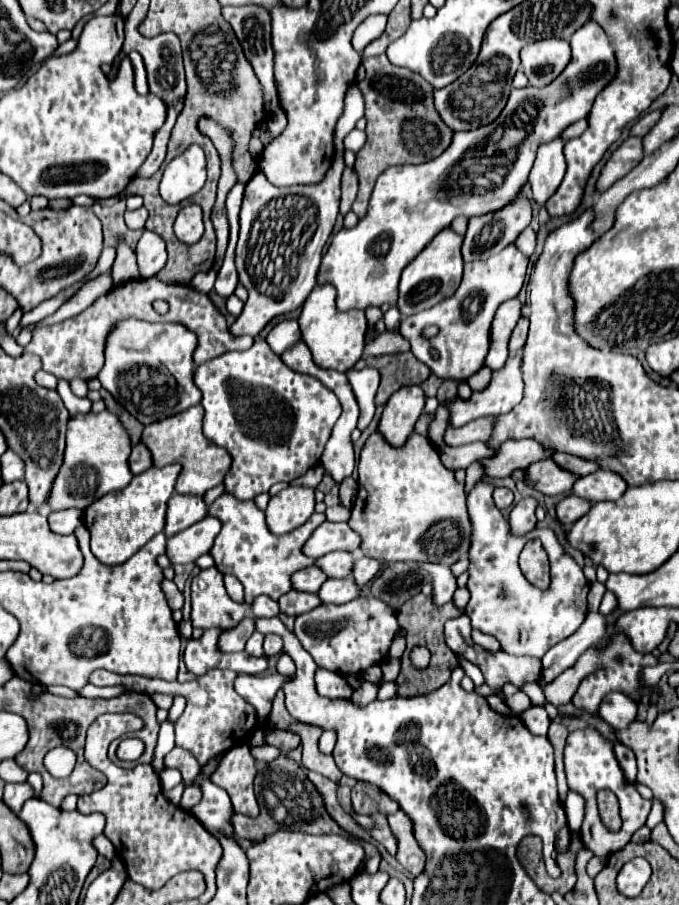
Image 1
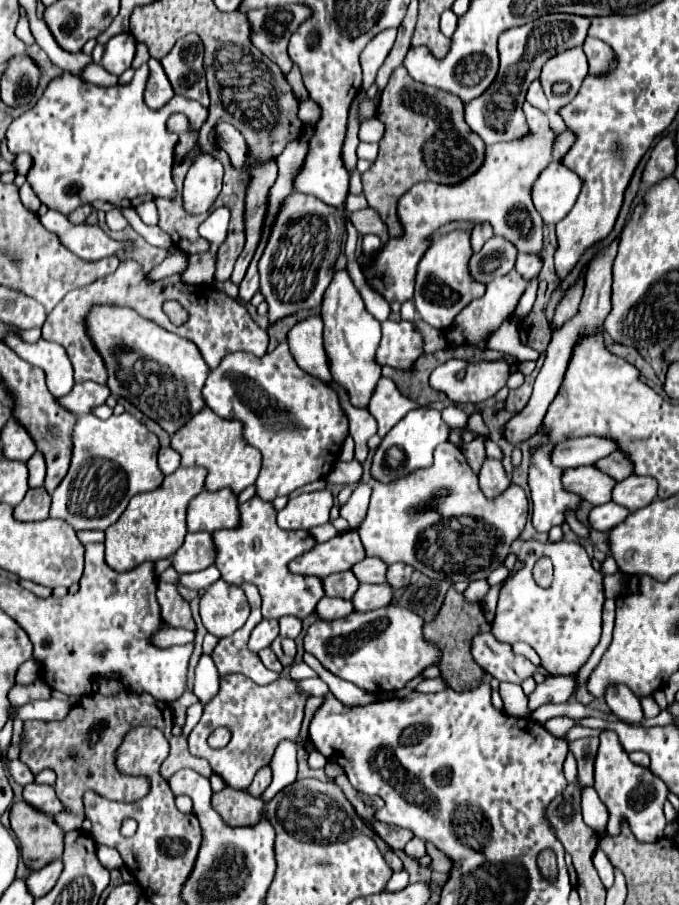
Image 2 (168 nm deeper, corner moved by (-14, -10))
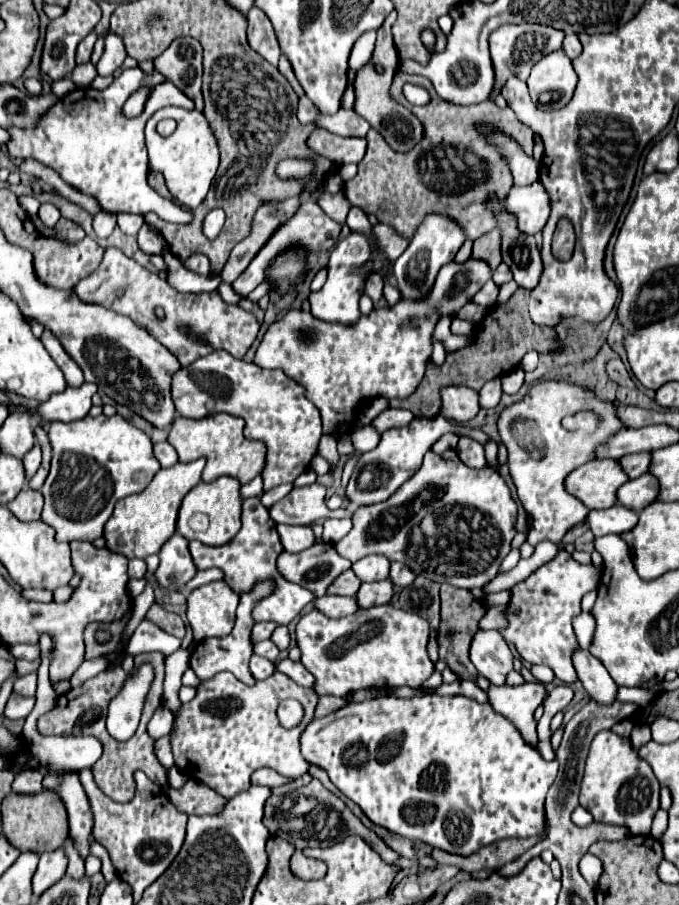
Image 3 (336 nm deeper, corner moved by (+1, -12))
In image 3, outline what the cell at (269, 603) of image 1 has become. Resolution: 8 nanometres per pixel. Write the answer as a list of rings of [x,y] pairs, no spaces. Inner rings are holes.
[[[279,625],[277,631],[273,633],[271,641],[279,647],[279,651],[285,651],[289,647],[289,631],[287,631],[287,627],[285,625]]]

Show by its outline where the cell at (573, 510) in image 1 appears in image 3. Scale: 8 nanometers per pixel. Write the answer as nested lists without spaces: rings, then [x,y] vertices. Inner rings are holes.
[[[617,503],[613,507],[609,507],[609,509],[591,511],[587,521],[591,525],[593,535],[601,537],[601,535],[609,535],[611,531],[621,531],[621,533],[631,531],[637,525],[639,515],[635,511],[623,507],[621,503]],[[599,531],[603,531],[603,533],[599,533]]]

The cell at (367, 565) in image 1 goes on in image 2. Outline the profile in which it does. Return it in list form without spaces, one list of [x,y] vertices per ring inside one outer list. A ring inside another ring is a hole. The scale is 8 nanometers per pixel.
[[[394,563],[394,565],[388,565],[386,569],[386,583],[392,585],[392,589],[400,589],[400,587],[406,587],[410,583],[410,577],[412,577],[412,567],[404,565],[404,563]]]

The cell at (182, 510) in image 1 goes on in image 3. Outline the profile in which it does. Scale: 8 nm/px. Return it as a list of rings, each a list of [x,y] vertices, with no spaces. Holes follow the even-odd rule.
[[[219,477],[211,483],[201,481],[197,487],[193,487],[179,509],[179,519],[177,519],[177,531],[185,537],[185,539],[197,539],[201,543],[207,545],[221,545],[215,541],[231,541],[239,529],[241,529],[241,505],[243,505],[243,497],[241,497],[241,483],[239,479],[233,477]]]

